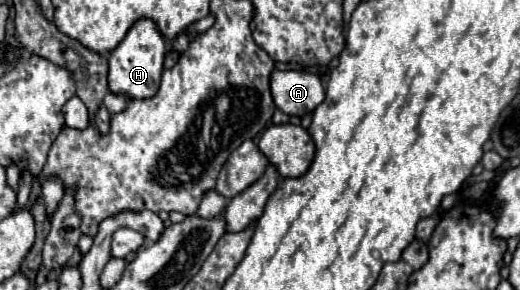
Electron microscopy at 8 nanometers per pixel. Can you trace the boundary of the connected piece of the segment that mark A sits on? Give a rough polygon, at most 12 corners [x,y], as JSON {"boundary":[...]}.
{"boundary":[[271,73],[275,105],[305,117],[325,101],[321,77]]}

